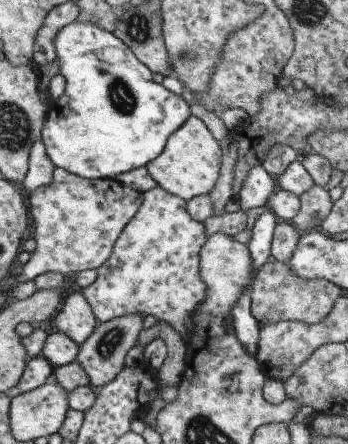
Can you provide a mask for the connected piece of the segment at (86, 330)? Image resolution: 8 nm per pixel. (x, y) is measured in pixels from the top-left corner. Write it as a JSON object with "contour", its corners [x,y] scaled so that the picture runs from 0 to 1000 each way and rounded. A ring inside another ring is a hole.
{"contour":[[[236,655],[184,664],[184,671],[149,725],[167,748],[195,757],[195,766],[218,775],[218,784],[230,784],[230,775],[259,757],[273,739],[273,714],[253,680],[241,676]]]}

